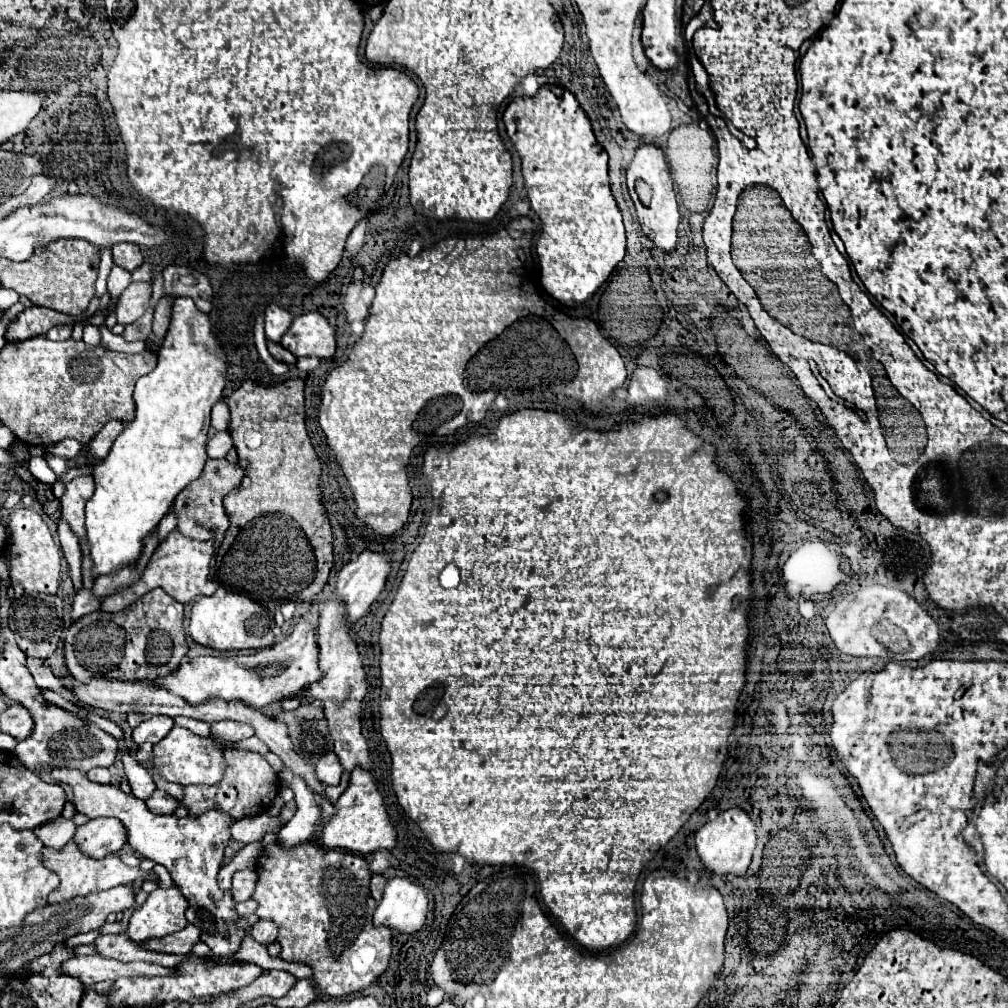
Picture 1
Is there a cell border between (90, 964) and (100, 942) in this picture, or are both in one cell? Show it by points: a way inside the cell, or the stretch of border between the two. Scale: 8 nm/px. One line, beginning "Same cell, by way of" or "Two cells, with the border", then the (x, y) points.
Two cells, with the border (99, 954), (101, 957), (116, 959), (117, 961), (122, 961), (123, 963), (142, 961), (171, 968)

